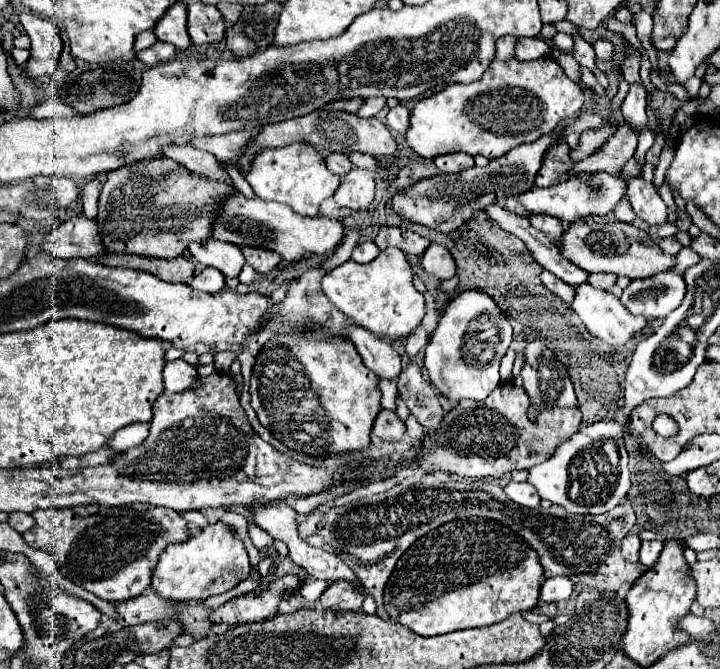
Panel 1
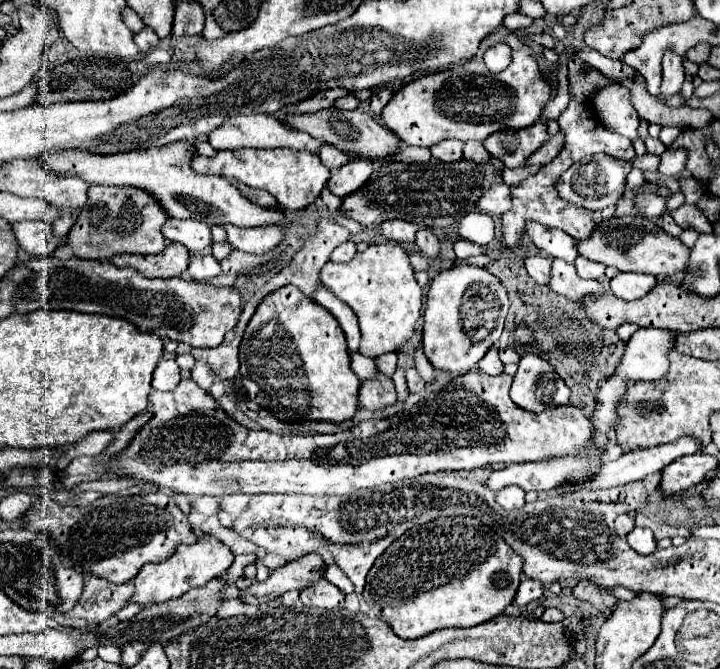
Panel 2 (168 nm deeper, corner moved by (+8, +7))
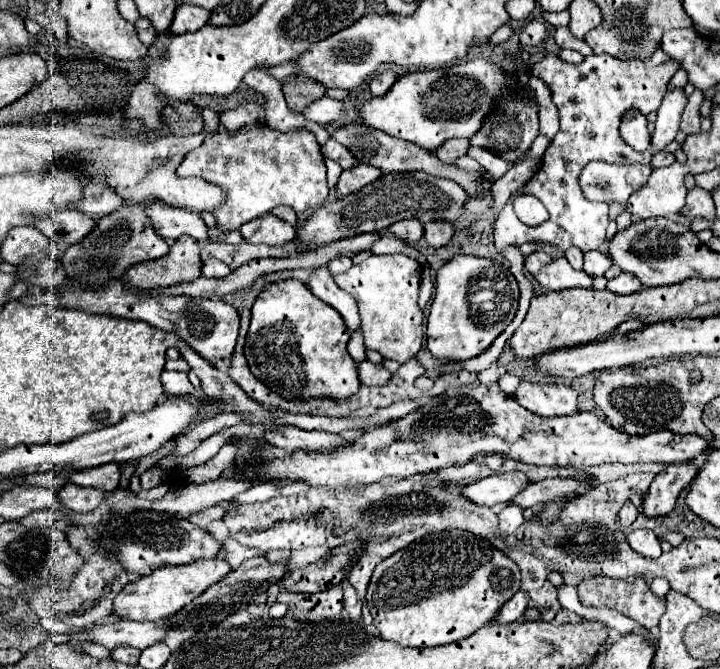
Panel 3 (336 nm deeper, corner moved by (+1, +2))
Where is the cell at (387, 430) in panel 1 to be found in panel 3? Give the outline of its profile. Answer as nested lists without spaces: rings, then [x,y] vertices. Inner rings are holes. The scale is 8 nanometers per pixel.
[[[371,361],[359,363],[359,379],[367,387],[381,387],[391,381],[391,373],[383,365],[373,365]]]

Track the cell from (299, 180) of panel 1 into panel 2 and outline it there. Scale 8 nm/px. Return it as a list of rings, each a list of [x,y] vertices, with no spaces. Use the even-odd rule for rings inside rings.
[[[236,148],[236,150],[218,150],[214,156],[206,158],[194,152],[192,170],[198,174],[218,174],[230,180],[238,180],[250,188],[264,188],[286,210],[302,210],[310,206],[322,192],[322,186],[330,178],[328,168],[320,162],[318,154],[308,150],[294,150],[294,148],[274,148],[274,150],[260,150],[260,148]]]

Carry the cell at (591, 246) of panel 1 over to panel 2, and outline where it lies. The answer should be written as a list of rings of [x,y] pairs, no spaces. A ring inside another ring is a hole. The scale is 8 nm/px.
[[[614,216],[608,222],[600,222],[596,226],[596,232],[588,240],[578,242],[578,254],[584,254],[584,258],[588,260],[602,262],[604,266],[614,266],[620,272],[642,272],[666,278],[686,270],[690,248],[684,246],[680,238],[666,234],[654,220],[642,216],[628,216],[628,218],[624,216],[620,220]],[[626,232],[628,232],[628,246],[624,242]]]

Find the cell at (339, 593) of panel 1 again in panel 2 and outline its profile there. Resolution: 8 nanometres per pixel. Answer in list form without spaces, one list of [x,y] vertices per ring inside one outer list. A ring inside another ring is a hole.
[[[326,578],[316,582],[312,588],[306,588],[304,592],[300,592],[300,600],[304,606],[316,606],[326,610],[344,606],[344,594]]]

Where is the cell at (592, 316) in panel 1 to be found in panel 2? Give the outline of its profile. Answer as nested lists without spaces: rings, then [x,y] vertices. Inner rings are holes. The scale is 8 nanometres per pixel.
[[[554,258],[552,262],[552,276],[548,280],[548,288],[556,294],[566,296],[568,300],[574,300],[580,304],[586,294],[600,294],[604,292],[602,284],[598,280],[586,280],[576,274],[576,268],[572,264],[566,264],[560,258]]]

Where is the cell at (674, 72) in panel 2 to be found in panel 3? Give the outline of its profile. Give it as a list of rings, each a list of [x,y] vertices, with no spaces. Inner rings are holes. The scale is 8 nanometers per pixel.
[[[669,89],[665,93],[661,107],[657,109],[657,123],[655,123],[655,131],[651,139],[653,149],[661,151],[675,139],[685,105],[687,105],[687,95],[683,89]]]

